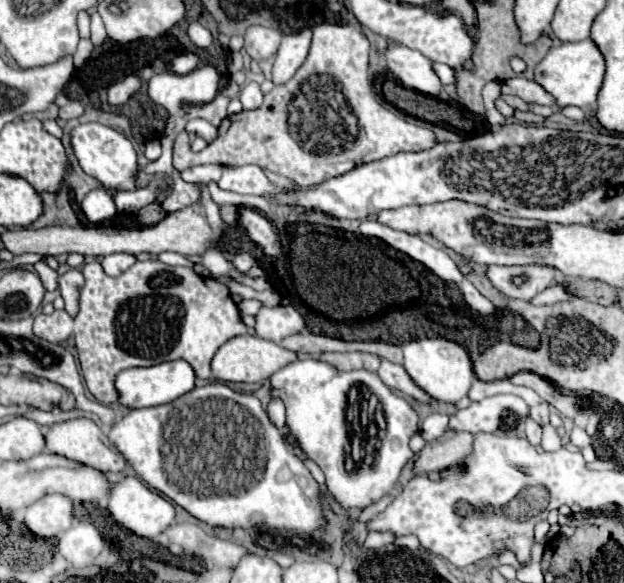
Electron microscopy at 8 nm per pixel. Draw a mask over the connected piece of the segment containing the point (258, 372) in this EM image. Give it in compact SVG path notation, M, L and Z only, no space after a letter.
M238 335L232 337L230 341L226 341L216 355L212 357L212 373L210 379L212 381L234 381L234 383L260 383L270 379L278 369L282 369L284 365L288 365L290 361L294 361L296 355L272 341L266 341L262 337L256 335Z

